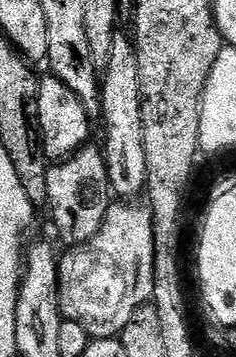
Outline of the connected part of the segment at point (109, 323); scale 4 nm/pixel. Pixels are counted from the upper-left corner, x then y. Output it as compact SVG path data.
M117 200L109 205L107 212L103 216L103 224L99 228L99 232L95 232L95 236L91 236L91 240L87 240L83 244L66 249L60 255L57 263L57 298L61 302L61 317L64 321L74 322L75 324L83 324L83 328L87 328L90 339L99 338L117 338L123 332L123 328L127 328L128 321L131 316L141 306L150 305L153 301L153 265L155 264L155 240L153 236L153 211L148 205L133 206L137 204L126 204L124 201Z

